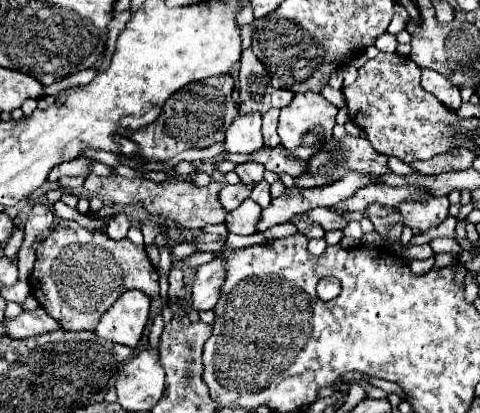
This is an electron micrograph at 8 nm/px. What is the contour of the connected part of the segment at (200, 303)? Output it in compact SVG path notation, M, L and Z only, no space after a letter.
M219 258L211 260L209 264L199 266L199 270L195 272L189 306L197 312L213 310L213 306L219 300L219 288L223 284L223 276L225 276L225 270L223 270L223 262Z

